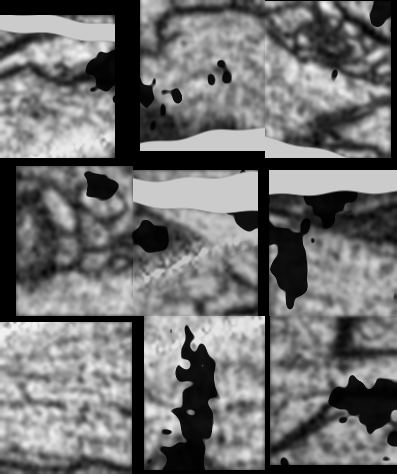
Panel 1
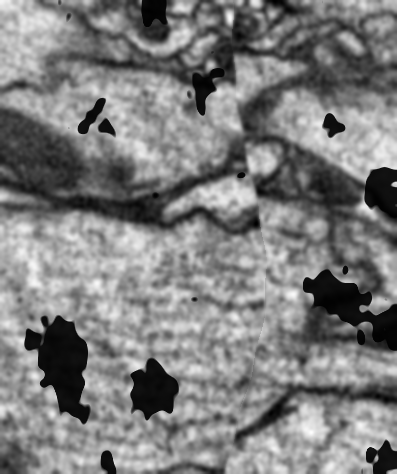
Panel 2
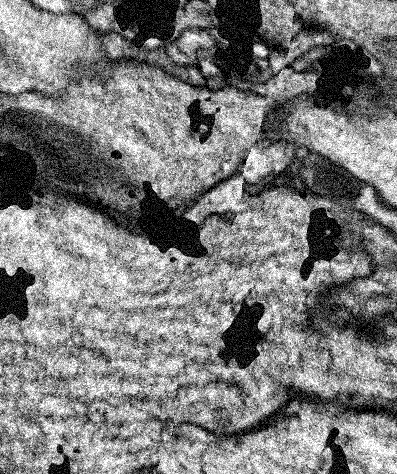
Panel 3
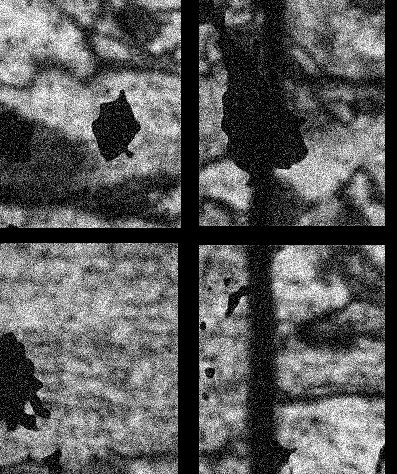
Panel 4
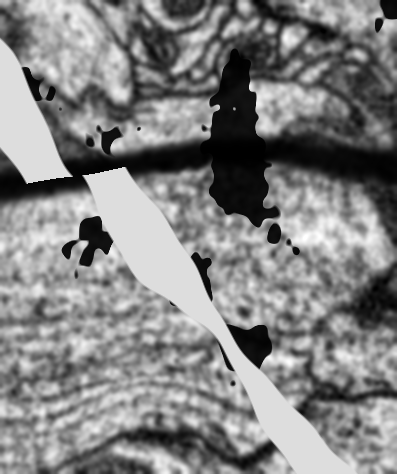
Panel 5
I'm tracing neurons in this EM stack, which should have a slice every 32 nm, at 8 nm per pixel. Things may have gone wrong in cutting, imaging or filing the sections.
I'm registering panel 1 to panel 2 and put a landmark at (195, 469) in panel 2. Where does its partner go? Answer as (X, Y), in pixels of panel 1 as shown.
(105, 463)

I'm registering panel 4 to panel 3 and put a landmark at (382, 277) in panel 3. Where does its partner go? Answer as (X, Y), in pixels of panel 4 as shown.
(357, 307)

